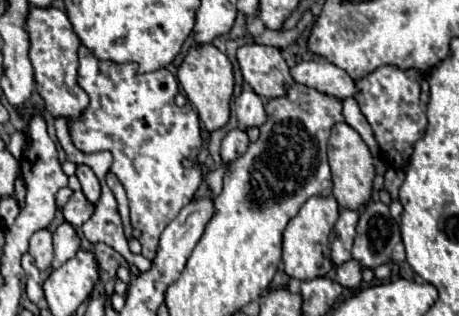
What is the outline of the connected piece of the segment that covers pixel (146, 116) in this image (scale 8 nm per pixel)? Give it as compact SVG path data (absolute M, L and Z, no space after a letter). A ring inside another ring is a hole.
M86 47L78 49L78 59L80 59L78 85L88 93L90 103L86 111L82 111L82 115L68 125L72 143L86 155L92 155L98 151L112 153L114 163L110 165L110 171L118 177L118 181L122 183L128 195L130 219L132 219L132 227L140 231L142 255L154 261L162 231L180 213L180 209L194 199L194 193L204 181L204 171L200 163L196 163L196 157L202 149L198 113L194 107L178 107L174 103L178 95L178 81L170 69L158 69L152 73L144 73L140 77L134 63L110 63L110 61L94 59L94 55L90 55ZM184 161L194 161L194 165L184 167Z

